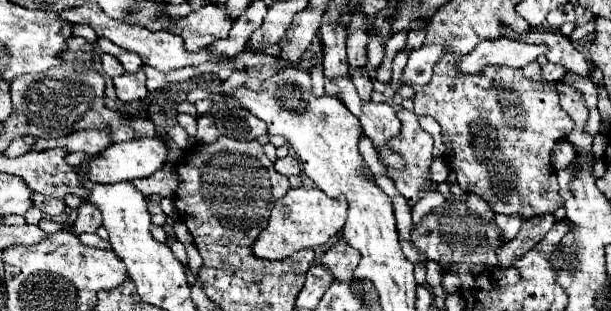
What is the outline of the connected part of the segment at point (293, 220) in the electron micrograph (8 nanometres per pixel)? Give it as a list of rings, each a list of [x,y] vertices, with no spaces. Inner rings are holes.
[[[298,186],[290,188],[282,198],[276,200],[268,218],[266,230],[256,238],[252,250],[256,256],[266,260],[280,260],[302,248],[316,248],[336,236],[346,220],[346,198],[330,198],[320,188]]]

